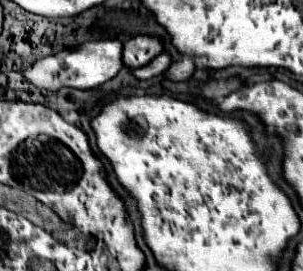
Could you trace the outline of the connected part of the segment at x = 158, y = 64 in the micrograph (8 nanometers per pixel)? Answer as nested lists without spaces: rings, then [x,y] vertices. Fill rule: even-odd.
[[[161,53],[161,55],[157,55],[151,63],[147,63],[145,67],[135,69],[135,75],[137,75],[139,79],[149,79],[149,77],[153,77],[153,75],[159,75],[159,73],[167,71],[169,65],[171,65],[171,61],[173,61],[173,59],[171,59],[169,53]]]

